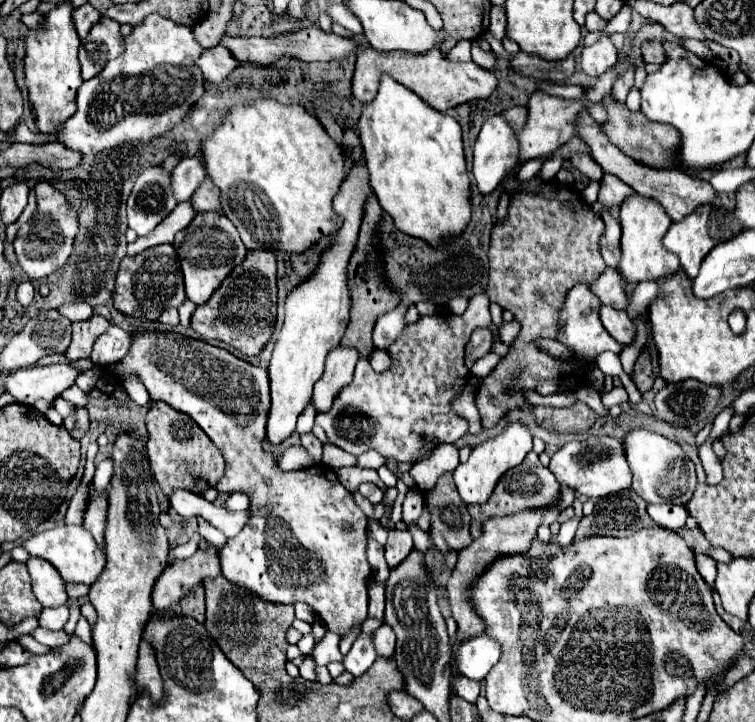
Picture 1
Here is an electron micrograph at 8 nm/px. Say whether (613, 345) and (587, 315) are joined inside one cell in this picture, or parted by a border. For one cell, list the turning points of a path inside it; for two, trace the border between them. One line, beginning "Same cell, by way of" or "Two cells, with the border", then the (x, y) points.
Same cell, by way of (595, 341)

